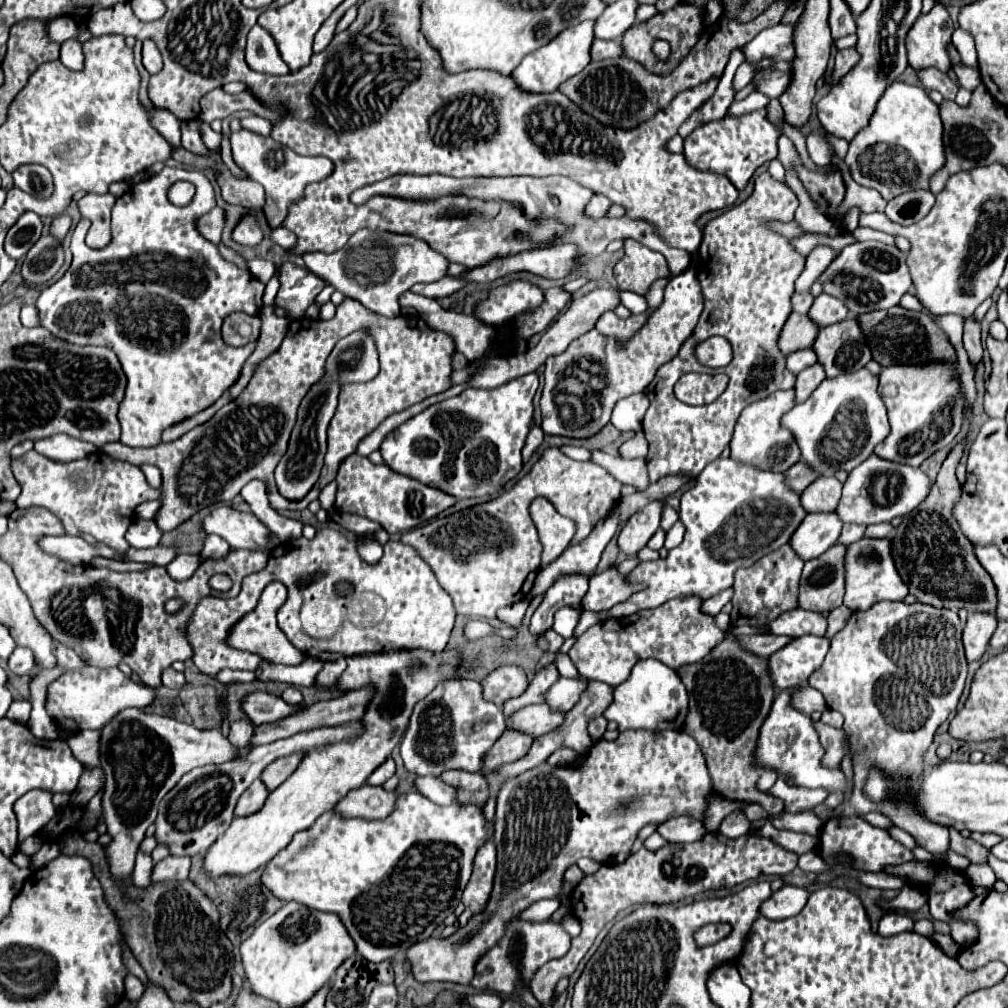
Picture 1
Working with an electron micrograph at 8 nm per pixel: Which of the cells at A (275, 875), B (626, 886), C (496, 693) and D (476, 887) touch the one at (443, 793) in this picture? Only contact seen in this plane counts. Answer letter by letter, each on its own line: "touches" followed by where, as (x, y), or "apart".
A: touches (432, 800)
B: apart
C: apart
D: apart

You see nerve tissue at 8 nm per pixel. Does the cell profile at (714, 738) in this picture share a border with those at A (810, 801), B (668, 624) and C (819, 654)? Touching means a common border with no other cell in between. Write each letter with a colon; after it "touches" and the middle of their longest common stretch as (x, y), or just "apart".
A: touches (777, 797)
B: touches (700, 660)
C: touches (769, 676)

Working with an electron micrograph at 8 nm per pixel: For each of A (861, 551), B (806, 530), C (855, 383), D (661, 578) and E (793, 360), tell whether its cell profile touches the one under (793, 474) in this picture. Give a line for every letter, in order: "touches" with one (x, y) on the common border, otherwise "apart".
A: apart
B: apart
C: touches (809, 467)
D: touches (788, 485)
E: apart

